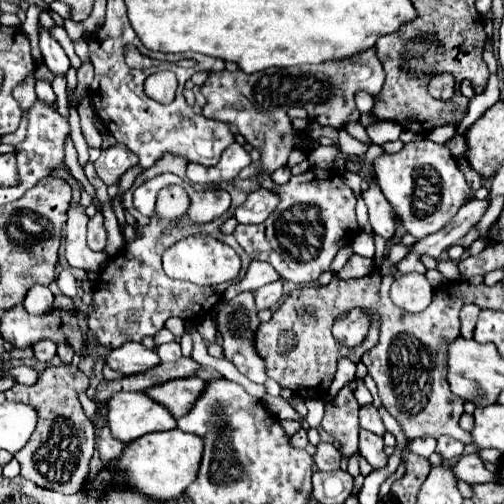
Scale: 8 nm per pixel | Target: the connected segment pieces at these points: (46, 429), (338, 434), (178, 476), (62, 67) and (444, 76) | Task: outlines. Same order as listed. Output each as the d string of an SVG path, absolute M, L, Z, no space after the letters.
M73 365L47 367L39 381L33 387L15 385L5 391L7 401L23 401L35 405L39 411L39 423L33 431L27 445L15 455L21 463L21 477L33 481L35 485L51 491L59 491L65 495L75 495L81 491L83 483L89 475L89 461L93 457L95 439L93 439L93 423L85 415L77 393L89 387L89 377L81 373Z
M345 385L331 401L325 405L325 415L321 421L321 429L339 441L339 453L343 457L351 457L357 453L357 439L359 439L359 407L353 397L353 391Z
M171 429L163 433L143 435L131 441L125 447L121 459L115 461L113 479L121 483L129 483L129 487L153 499L161 499L161 501L175 499L197 477L197 471L201 465L201 451L203 451L203 439L193 433Z
M43 27L39 31L39 49L43 55L43 63L51 69L53 75L65 75L67 73L67 55L65 55L63 47Z
M437 73L429 81L429 95L441 101L449 101L455 91L455 79L449 73Z

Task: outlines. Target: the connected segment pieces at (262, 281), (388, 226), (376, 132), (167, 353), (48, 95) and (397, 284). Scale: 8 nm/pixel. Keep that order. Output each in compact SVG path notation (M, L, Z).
M251 261L245 277L237 283L237 285L229 285L223 299L233 299L239 291L245 291L245 289L257 289L257 287L263 287L271 281L279 281L279 273L269 265L269 263L263 263L263 261Z
M371 181L369 189L363 191L365 205L369 209L370 224L373 232L381 235L385 241L395 235L395 225L397 225L397 215L393 215L391 203L385 199L381 189L377 187L375 181Z
M373 123L367 127L367 133L371 137L373 143L387 143L387 141L395 141L401 135L401 127L397 127L397 123Z
M175 341L157 347L157 353L159 353L159 357L161 357L163 363L165 363L165 361L177 361L177 359L181 359L181 347L179 347L179 343L175 343Z
M35 79L35 91L37 91L37 97L41 97L43 101L47 101L47 103L55 101L55 93L51 89L49 79Z
M407 273L395 277L389 291L391 301L409 313L423 311L431 303L431 295L433 287L429 285L427 277L421 273Z

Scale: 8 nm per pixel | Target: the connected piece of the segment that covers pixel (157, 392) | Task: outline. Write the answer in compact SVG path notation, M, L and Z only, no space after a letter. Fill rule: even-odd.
M189 377L189 379L175 379L169 383L161 383L157 387L151 387L145 391L151 399L165 405L173 417L189 413L189 407L193 407L197 395L205 391L205 379L201 377Z

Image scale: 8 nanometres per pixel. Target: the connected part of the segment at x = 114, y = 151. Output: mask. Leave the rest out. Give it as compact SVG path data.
M117 143L101 151L101 157L95 161L95 171L105 185L117 185L121 175L139 163L137 155L129 151L123 143Z

